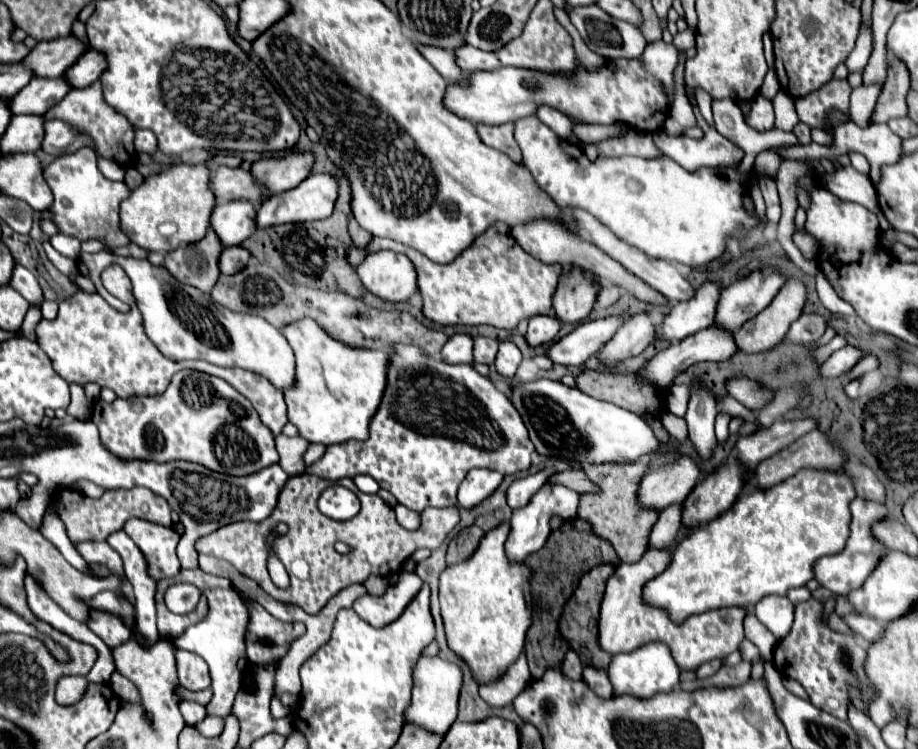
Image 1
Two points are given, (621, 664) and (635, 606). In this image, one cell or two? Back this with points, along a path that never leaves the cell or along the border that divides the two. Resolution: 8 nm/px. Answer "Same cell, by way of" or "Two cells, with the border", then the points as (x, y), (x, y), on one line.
Two cells, with the border (613, 656), (619, 655), (621, 652), (629, 653), (635, 651), (646, 643), (658, 640), (670, 647), (673, 658), (682, 670)

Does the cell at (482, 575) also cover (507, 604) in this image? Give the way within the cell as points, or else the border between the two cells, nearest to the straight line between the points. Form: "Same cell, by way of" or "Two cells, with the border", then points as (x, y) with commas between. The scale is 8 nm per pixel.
Same cell, by way of (499, 592), (508, 602)

